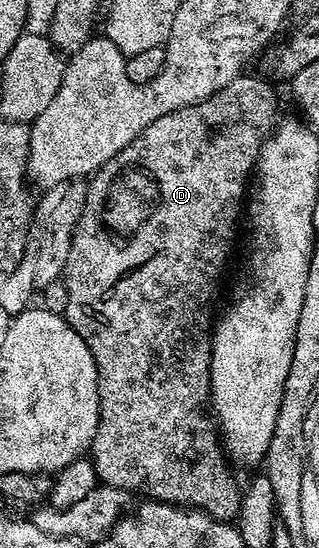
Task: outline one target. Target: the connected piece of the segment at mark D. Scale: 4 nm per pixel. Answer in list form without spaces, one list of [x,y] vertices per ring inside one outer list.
[[[241,74],[234,78],[222,90],[210,94],[210,98],[199,100],[196,104],[170,114],[162,114],[158,122],[150,122],[130,146],[126,146],[110,162],[102,165],[87,181],[88,193],[80,221],[72,231],[72,245],[68,261],[64,267],[63,282],[68,291],[66,310],[63,317],[71,328],[86,342],[98,370],[98,398],[100,399],[100,417],[98,430],[92,439],[90,459],[96,468],[101,485],[110,488],[123,488],[129,494],[145,492],[148,500],[161,500],[163,504],[175,504],[177,508],[196,508],[215,520],[235,521],[240,513],[242,484],[232,477],[234,471],[222,443],[218,425],[210,415],[210,382],[212,362],[212,336],[214,315],[212,299],[216,296],[216,287],[220,284],[220,275],[228,264],[228,255],[232,252],[232,243],[236,240],[236,219],[242,216],[242,201],[246,196],[244,179],[253,175],[256,160],[260,156],[260,147],[272,134],[278,123],[276,116],[276,92],[263,75],[248,76]]]

